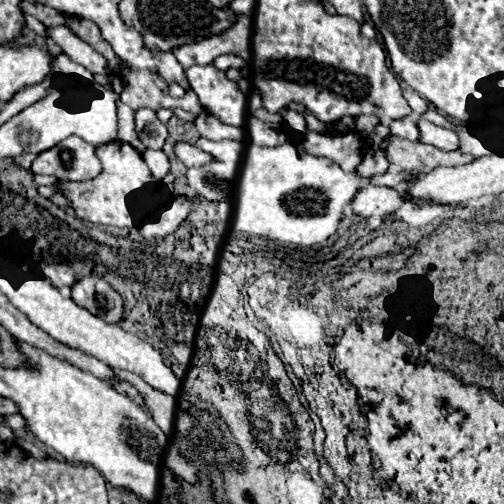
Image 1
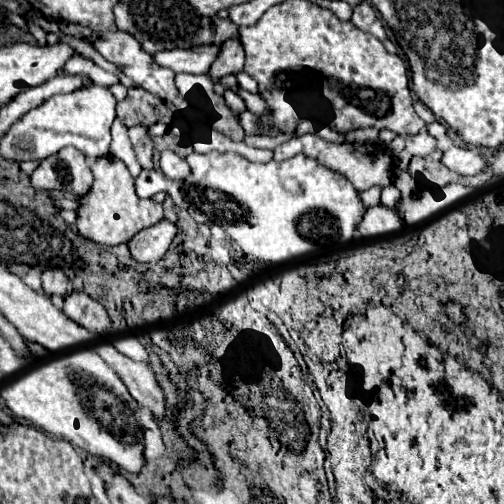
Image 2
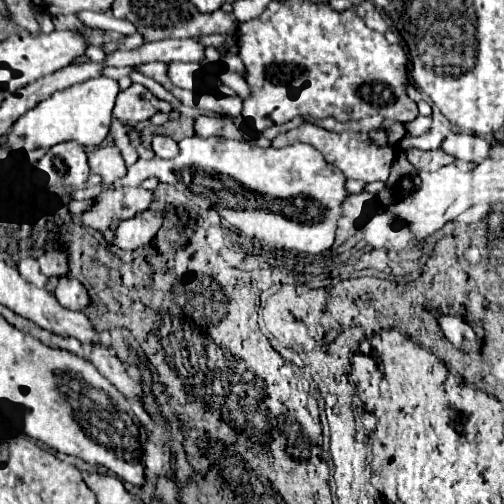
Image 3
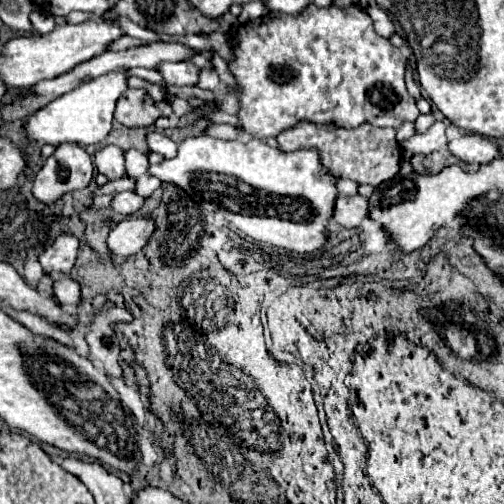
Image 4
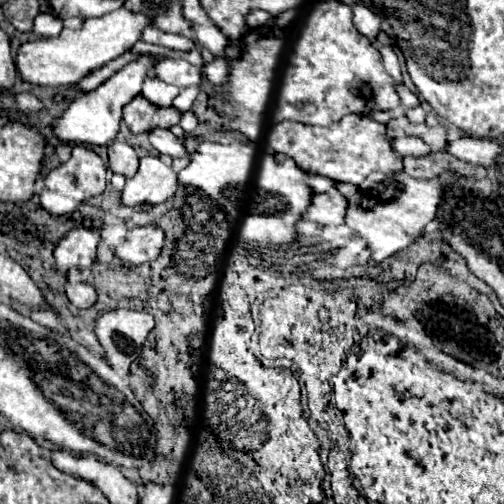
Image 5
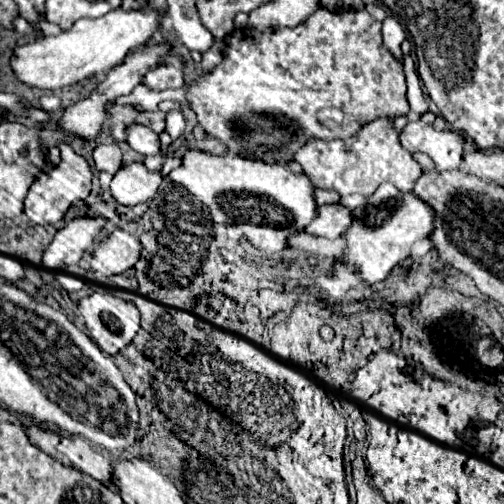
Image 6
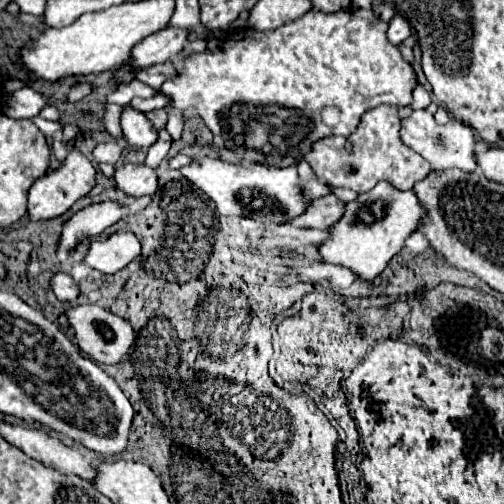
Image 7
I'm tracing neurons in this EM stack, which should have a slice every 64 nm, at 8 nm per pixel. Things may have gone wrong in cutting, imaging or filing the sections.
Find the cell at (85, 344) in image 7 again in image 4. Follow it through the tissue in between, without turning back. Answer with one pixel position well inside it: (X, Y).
(105, 348)

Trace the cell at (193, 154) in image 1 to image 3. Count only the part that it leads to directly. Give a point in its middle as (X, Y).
(164, 148)

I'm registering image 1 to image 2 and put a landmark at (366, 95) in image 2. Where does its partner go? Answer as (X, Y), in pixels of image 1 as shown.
(349, 83)

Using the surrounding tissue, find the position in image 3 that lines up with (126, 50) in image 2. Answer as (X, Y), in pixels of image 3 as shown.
(123, 42)

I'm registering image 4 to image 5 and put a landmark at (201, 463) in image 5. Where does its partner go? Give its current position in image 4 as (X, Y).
(222, 469)

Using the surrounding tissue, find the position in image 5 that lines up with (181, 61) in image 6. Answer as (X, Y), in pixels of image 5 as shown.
(189, 57)

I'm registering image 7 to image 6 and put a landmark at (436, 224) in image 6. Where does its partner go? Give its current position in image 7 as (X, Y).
(439, 215)

